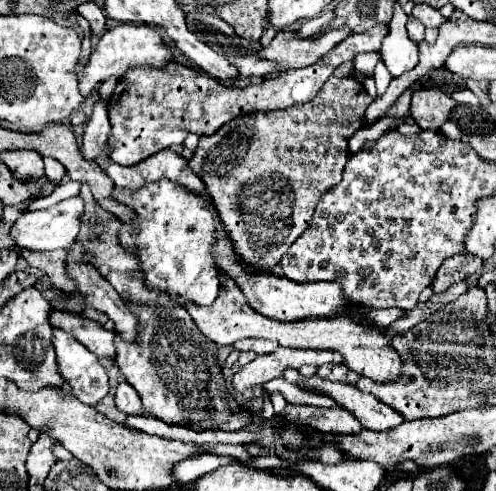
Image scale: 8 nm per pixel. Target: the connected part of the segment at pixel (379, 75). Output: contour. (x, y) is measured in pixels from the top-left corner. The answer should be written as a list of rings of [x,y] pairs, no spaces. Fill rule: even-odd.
[[[382,61],[376,65],[376,71],[374,71],[374,81],[376,81],[378,95],[382,95],[382,93],[388,89],[390,81],[392,81],[392,75],[390,75],[390,71],[386,69],[386,65],[384,65]]]

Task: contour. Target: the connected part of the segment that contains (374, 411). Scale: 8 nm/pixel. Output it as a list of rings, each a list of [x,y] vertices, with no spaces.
[[[314,375],[314,377],[300,377],[298,387],[316,387],[324,391],[328,397],[336,399],[342,407],[352,411],[366,429],[386,431],[390,427],[398,427],[400,423],[404,423],[404,417],[396,409],[380,403],[368,393],[358,391],[354,385],[324,381]]]

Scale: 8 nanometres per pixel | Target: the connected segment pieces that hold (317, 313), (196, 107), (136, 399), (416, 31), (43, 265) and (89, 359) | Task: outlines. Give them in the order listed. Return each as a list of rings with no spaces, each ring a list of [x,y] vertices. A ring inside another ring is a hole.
[[[212,207],[212,215],[216,215],[216,239],[212,241],[212,255],[216,255],[216,265],[228,273],[236,285],[246,295],[252,309],[260,311],[262,315],[278,321],[298,321],[306,317],[336,317],[340,315],[340,307],[348,305],[348,301],[342,297],[340,285],[334,281],[316,281],[316,283],[292,283],[288,277],[280,277],[274,271],[256,271],[244,265],[234,249],[232,239],[228,239],[224,231],[224,223],[220,223],[216,207]]]
[[[380,23],[364,33],[354,33],[340,41],[314,65],[292,69],[282,73],[280,77],[262,79],[248,87],[226,87],[224,83],[220,83],[220,79],[212,79],[202,71],[190,69],[174,61],[168,63],[168,67],[162,67],[160,71],[156,71],[156,67],[132,67],[132,71],[126,71],[126,75],[118,81],[108,103],[108,117],[112,125],[108,139],[112,147],[110,159],[120,165],[134,165],[150,157],[152,153],[168,149],[172,145],[182,145],[184,129],[198,135],[210,135],[234,117],[256,111],[266,113],[290,107],[294,103],[312,101],[314,95],[322,89],[324,81],[340,63],[352,61],[356,53],[378,51],[382,39],[388,33],[388,23]]]
[[[122,381],[116,389],[116,405],[120,411],[128,413],[128,415],[140,415],[142,413],[142,401],[140,395],[136,393],[136,389],[132,385],[128,385],[126,381]]]
[[[408,19],[408,23],[406,23],[406,31],[408,31],[408,37],[410,37],[414,43],[418,43],[418,41],[424,39],[424,31],[426,31],[426,27],[424,27],[420,21],[416,21],[416,19]]]
[[[56,249],[56,251],[44,251],[44,253],[36,253],[36,251],[20,251],[22,257],[28,261],[30,267],[42,269],[52,285],[64,293],[72,293],[76,291],[76,283],[72,283],[72,279],[68,279],[68,269],[66,269],[66,251],[64,249]]]
[[[66,333],[54,337],[54,349],[60,375],[72,387],[72,393],[90,407],[98,405],[110,391],[108,373],[100,367],[98,357]]]

